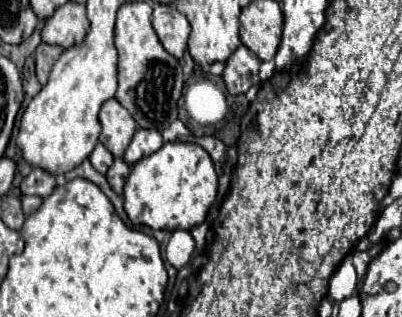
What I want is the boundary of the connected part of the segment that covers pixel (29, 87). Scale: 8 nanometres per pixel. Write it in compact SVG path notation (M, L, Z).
M29 57L25 61L25 67L23 67L23 91L29 97L35 97L41 91L41 85L39 85L39 81L35 77L35 61L33 61L33 57Z

